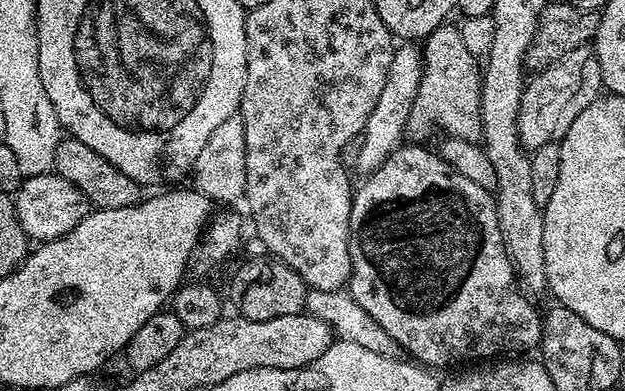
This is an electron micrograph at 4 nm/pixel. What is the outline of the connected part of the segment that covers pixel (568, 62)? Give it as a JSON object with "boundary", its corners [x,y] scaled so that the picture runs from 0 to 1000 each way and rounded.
{"boundary":[[[939,113],[909,133],[890,164],[859,182],[843,207],[832,256],[829,289],[829,355],[843,389],[864,384],[867,371],[898,366],[915,327],[915,307],[941,276],[965,238],[960,153],[954,153],[949,115]]]}

